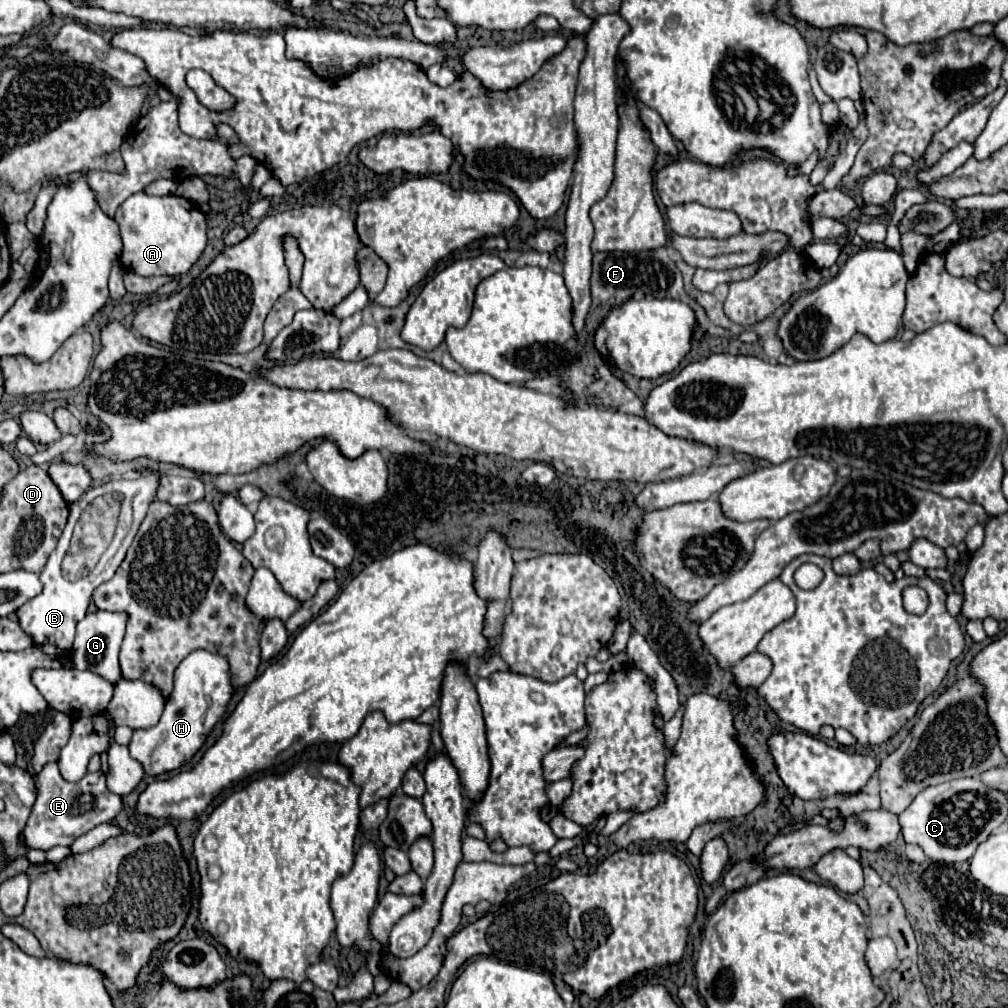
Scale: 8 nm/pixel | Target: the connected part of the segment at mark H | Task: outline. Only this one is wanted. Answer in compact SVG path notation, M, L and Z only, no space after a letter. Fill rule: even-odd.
M203 649L189 653L175 669L175 689L171 699L165 703L165 711L159 723L151 729L133 731L133 739L129 743L131 755L149 775L159 775L181 767L195 755L209 731L223 717L231 695L233 687L229 683L227 659Z

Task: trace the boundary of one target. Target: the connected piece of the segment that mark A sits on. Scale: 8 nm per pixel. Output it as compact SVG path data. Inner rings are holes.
M147 193L131 195L123 205L117 207L115 221L121 227L123 253L121 263L127 271L141 277L153 275L183 275L201 257L207 243L207 225L201 209L187 199L177 195L155 197Z

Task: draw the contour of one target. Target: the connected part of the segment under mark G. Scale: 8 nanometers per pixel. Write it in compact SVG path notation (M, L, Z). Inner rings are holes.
M111 611L87 613L85 619L77 623L77 631L75 631L75 641L71 651L71 661L75 669L93 671L111 683L121 681L123 677L121 677L117 655L123 641L123 633L125 633L125 621L127 621L127 615L121 615L121 613L111 613Z

